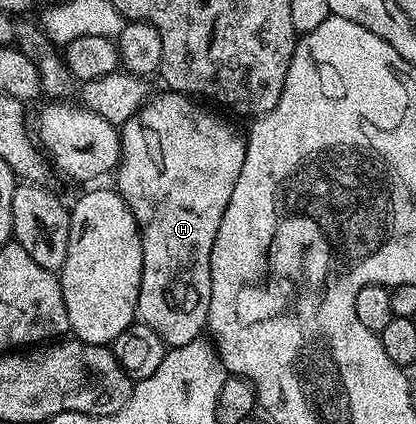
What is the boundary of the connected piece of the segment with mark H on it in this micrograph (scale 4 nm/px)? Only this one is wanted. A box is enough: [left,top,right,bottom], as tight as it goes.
[116,91,246,347]

